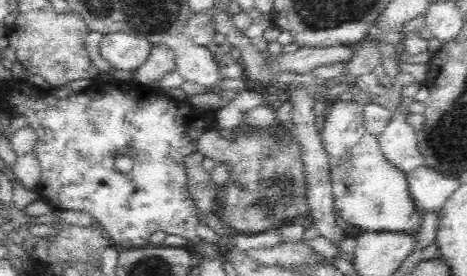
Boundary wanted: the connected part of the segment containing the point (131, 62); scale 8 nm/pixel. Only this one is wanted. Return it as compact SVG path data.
M118 30L102 35L98 51L112 66L113 71L126 70L133 73L150 53L150 45L151 43L144 38Z

